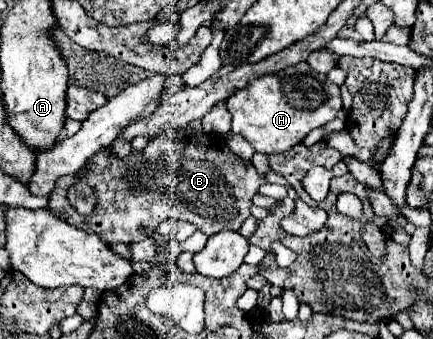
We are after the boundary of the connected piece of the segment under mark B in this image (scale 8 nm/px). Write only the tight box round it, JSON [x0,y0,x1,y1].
[48,135,266,245]

